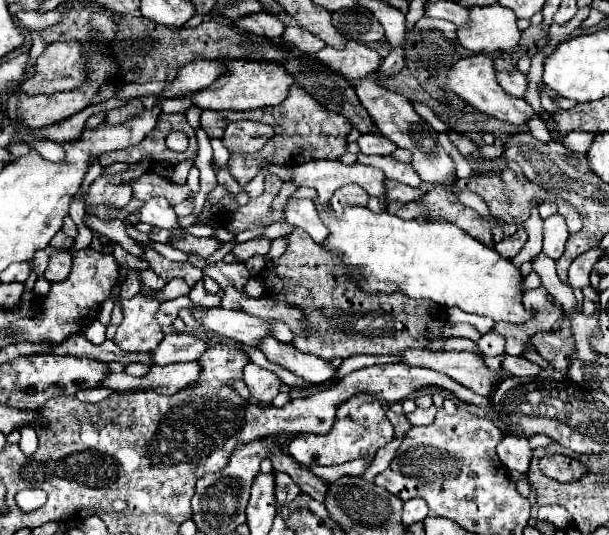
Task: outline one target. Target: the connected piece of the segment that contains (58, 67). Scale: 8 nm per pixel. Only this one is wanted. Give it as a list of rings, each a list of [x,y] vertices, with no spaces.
[[[74,41],[52,43],[38,57],[36,73],[22,85],[22,91],[30,97],[40,93],[68,91],[82,85],[86,77],[88,73],[80,45]]]

